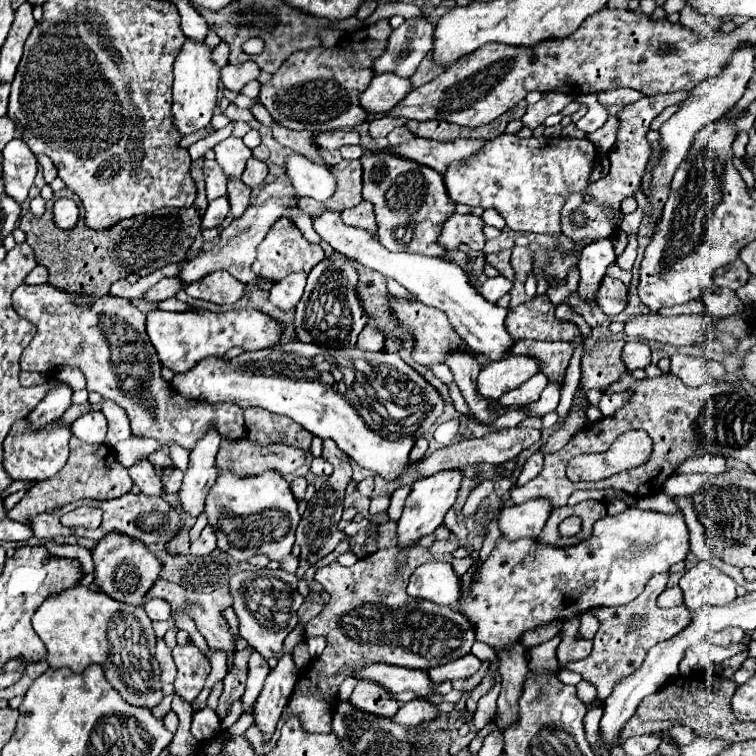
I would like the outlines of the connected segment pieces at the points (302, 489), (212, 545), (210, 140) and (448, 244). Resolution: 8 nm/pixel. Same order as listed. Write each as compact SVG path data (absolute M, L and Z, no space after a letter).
M296 477L290 483L290 491L292 491L292 495L294 495L296 501L302 501L304 499L304 493L306 493L306 479L304 477Z
M206 525L202 529L200 537L194 543L190 543L190 549L192 549L192 555L208 555L216 549L216 535L212 525Z
M230 122L226 127L216 130L211 135L208 135L191 145L188 148L191 159L194 161L204 157L208 150L212 149L216 144L232 135L233 127L234 122Z
M454 213L446 223L444 223L438 237L438 243L447 248L458 248L460 243L466 243L473 250L483 250L486 237L482 233L482 219L474 215L460 215Z

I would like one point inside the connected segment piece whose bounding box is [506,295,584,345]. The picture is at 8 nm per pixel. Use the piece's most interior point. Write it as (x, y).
(534, 320)

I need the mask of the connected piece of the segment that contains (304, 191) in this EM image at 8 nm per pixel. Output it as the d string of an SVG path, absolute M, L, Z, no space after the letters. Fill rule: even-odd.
M292 155L286 161L286 173L292 179L292 185L300 193L300 197L312 197L316 201L326 201L336 191L334 175L318 163L302 155Z

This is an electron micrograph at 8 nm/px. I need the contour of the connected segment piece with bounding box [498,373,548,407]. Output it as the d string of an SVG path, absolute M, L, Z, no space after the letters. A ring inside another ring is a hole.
M536 373L534 377L530 377L526 383L522 383L518 389L504 393L498 399L498 405L506 405L506 407L518 407L518 405L530 405L534 401L540 399L540 393L544 391L544 387L548 385L548 379L542 373Z

